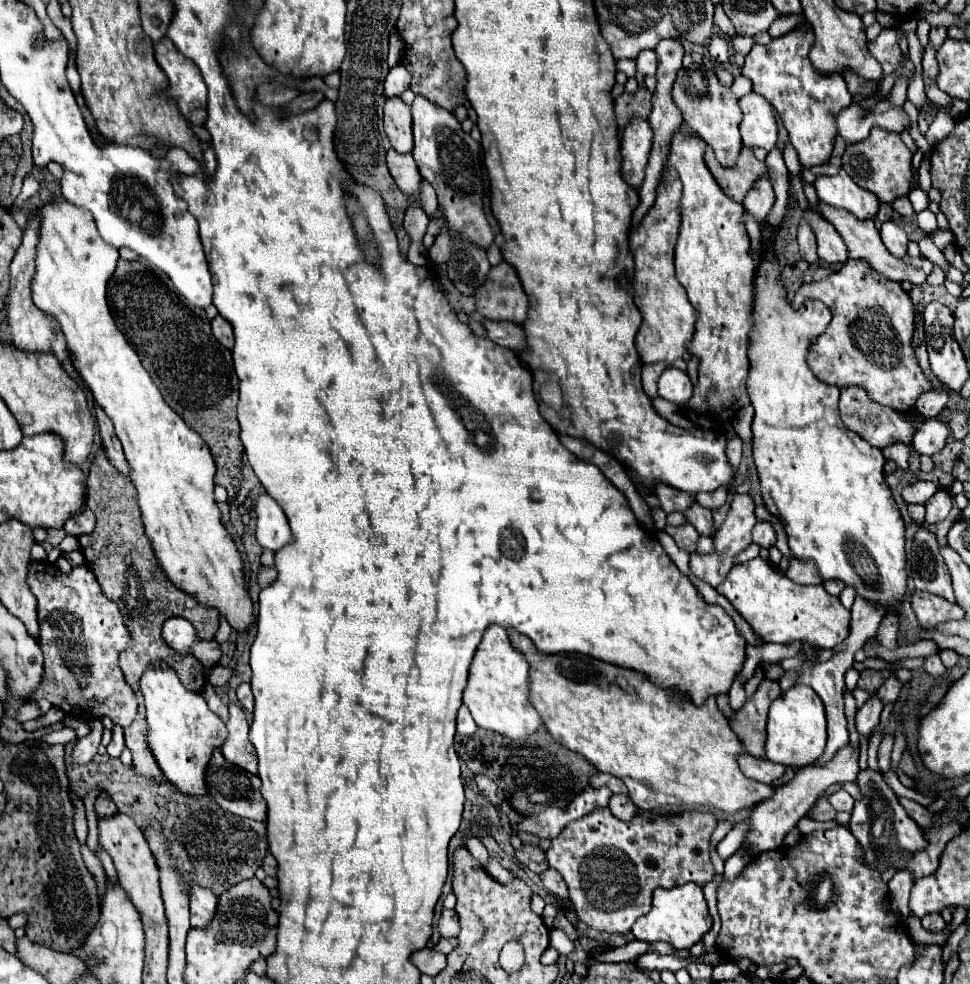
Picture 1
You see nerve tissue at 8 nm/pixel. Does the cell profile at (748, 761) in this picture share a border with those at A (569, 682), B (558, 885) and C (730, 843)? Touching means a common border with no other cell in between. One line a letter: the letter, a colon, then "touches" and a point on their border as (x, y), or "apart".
A: touches (749, 777)
B: apart
C: apart

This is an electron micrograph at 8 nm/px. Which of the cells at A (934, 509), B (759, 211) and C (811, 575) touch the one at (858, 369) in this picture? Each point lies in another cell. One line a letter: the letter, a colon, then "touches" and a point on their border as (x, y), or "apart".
A: apart
B: apart
C: apart

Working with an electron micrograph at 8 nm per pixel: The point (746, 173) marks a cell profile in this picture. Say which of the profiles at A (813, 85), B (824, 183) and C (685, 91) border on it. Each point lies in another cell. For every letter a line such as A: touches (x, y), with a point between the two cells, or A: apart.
A: apart
B: apart
C: touches (720, 162)

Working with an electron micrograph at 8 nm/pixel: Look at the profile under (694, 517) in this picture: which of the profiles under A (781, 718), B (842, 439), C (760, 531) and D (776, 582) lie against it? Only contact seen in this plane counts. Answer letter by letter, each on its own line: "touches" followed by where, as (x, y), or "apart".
A: apart
B: apart
C: apart
D: apart

